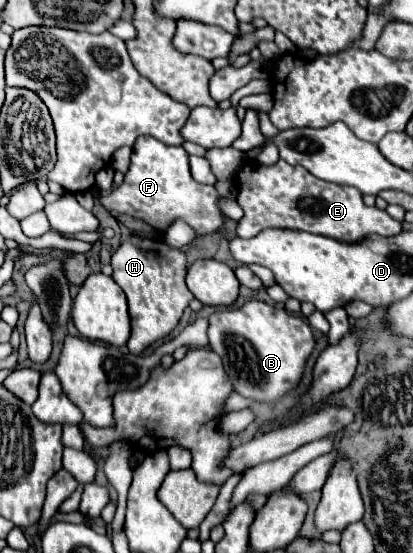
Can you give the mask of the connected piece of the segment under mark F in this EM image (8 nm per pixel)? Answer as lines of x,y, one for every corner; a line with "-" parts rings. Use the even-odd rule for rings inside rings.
139,136
133,146
131,166
125,174
125,182
117,186
111,194
102,196
98,189
93,196
105,206
107,212
119,212
133,218
139,218
159,232
165,232
171,220
185,220
199,236
211,234
221,228
223,214
217,208
217,190
215,186
199,184
191,178
189,172
189,154
181,146
167,146
153,136

